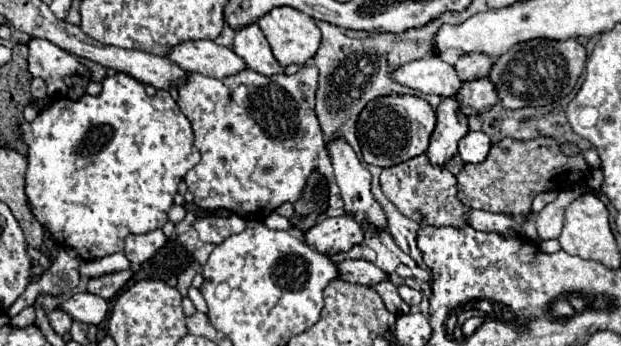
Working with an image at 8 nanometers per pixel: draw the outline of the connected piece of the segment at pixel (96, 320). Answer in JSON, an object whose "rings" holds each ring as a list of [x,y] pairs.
{"rings":[[[89,292],[73,294],[69,300],[61,302],[57,308],[69,314],[73,320],[87,322],[87,324],[101,324],[107,314],[107,302],[101,296],[95,296]]]}

